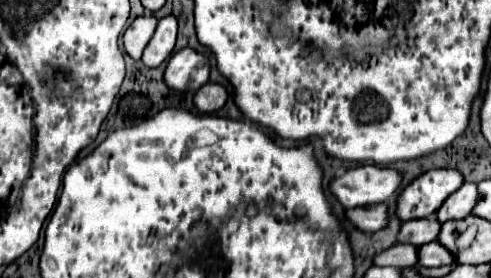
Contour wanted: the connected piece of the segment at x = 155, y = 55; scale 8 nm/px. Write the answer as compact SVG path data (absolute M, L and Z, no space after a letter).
M164 16L162 20L158 20L158 28L142 54L142 62L148 68L160 66L172 54L176 44L176 28L178 22L174 16Z

